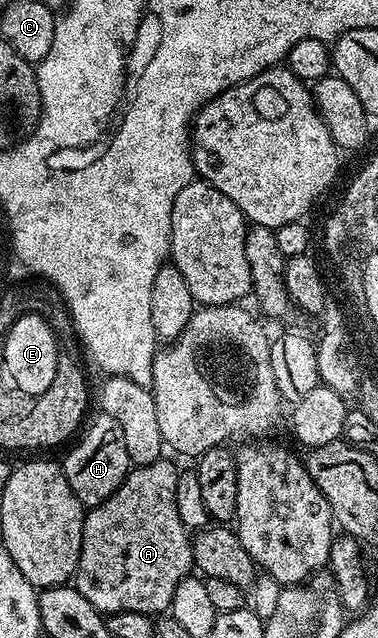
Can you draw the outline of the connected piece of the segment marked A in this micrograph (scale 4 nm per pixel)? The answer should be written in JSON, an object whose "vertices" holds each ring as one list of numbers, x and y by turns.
{"vertices":[[164,457,156,463,135,467,127,472,125,481,101,505,90,508,83,516,83,536,79,564,73,576,73,586,104,616,132,611,152,617,170,612,177,585,193,571,189,529,177,513,177,467]]}

